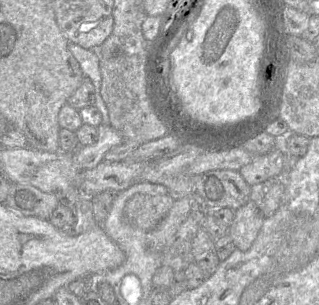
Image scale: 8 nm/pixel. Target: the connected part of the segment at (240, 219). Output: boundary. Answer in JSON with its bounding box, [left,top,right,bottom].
[227,200,264,251]

